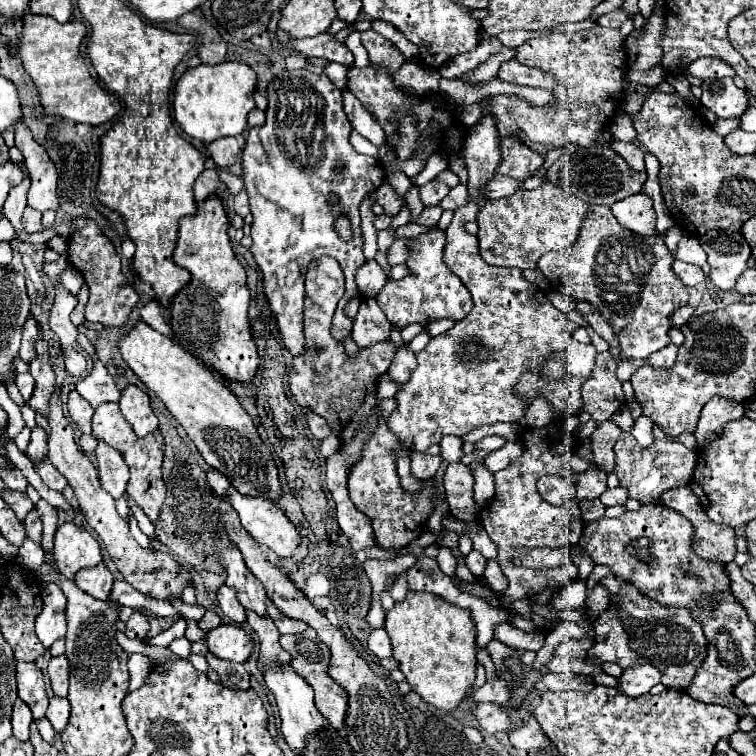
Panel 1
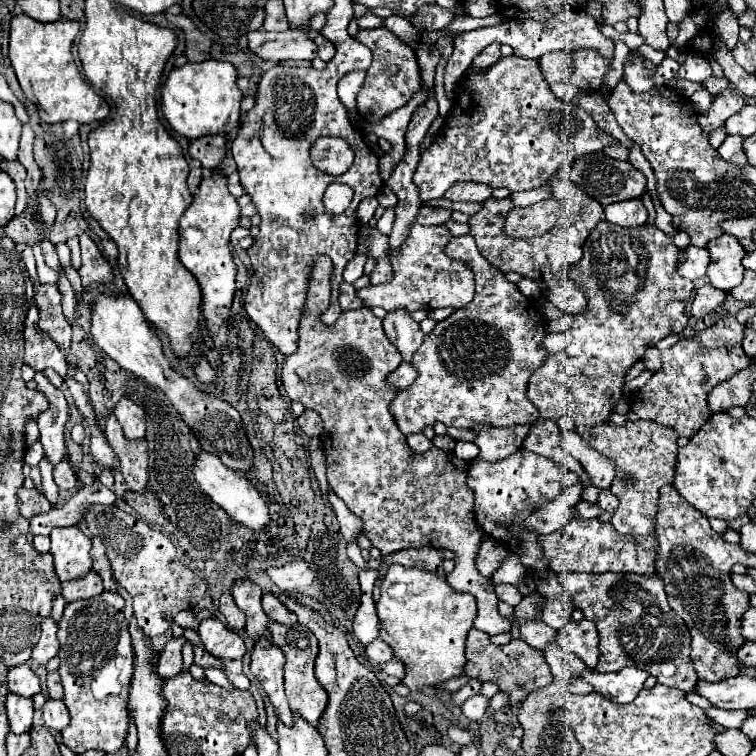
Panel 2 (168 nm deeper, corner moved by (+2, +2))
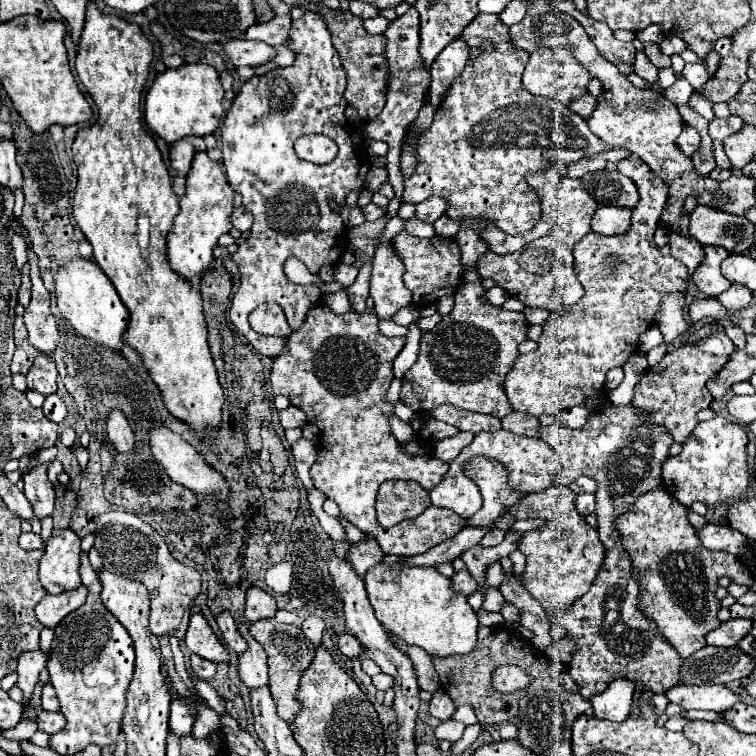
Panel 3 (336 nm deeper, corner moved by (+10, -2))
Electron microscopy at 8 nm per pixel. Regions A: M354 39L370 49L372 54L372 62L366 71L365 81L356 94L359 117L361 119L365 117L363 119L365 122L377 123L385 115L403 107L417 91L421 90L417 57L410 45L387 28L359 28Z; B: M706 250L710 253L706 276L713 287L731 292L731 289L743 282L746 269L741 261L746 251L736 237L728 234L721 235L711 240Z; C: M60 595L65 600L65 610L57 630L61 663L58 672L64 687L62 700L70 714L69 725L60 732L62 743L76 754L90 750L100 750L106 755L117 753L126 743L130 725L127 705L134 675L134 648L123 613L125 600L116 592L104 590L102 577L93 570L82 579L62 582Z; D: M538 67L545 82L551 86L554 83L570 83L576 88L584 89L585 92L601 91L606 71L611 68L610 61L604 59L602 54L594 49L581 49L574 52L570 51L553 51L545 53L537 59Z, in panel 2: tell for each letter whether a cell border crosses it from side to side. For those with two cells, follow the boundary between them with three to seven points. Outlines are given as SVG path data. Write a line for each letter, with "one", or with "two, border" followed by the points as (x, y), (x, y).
A: one
B: one
C: two, border (104, 591), (91, 598), (72, 600), (65, 604)
D: two, border (572, 52), (573, 75), (570, 82)

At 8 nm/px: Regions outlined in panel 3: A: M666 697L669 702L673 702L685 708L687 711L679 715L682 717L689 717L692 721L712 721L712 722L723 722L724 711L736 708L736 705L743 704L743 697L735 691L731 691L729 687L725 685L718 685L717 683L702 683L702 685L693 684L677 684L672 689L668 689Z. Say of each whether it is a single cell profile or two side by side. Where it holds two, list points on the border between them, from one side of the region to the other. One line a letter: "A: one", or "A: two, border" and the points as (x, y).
A: two, border (687, 710), (689, 708), (705, 708), (722, 713)

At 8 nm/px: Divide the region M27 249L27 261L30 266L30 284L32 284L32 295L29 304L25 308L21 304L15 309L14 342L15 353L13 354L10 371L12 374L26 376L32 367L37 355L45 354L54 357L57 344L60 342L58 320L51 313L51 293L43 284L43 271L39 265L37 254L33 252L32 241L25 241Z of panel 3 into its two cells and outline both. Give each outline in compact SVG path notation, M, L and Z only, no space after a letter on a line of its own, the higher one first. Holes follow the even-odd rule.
M25 241L27 261L30 266L30 284L32 295L29 304L24 308L26 340L39 354L54 357L57 344L60 342L58 320L51 313L51 293L43 284L43 271L37 254L33 252L32 241Z
M19 304L15 309L14 342L16 349L12 357L10 371L12 374L26 376L35 358L40 354L36 352L34 347L26 340L27 332L23 315L24 308Z

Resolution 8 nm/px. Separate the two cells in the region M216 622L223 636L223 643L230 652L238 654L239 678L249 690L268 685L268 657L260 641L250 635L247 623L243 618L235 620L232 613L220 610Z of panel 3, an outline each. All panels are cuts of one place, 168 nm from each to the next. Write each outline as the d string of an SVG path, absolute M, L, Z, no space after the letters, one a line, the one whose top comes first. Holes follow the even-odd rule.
M220 610L220 613L216 615L216 622L223 636L223 643L228 646L230 652L240 654L247 650L245 638L242 637L241 632L237 629L236 620L232 617L232 613Z
M243 618L236 620L237 629L247 643L247 650L238 654L239 678L245 683L249 690L256 689L262 685L268 685L268 657L260 641L256 641L250 635L247 623Z

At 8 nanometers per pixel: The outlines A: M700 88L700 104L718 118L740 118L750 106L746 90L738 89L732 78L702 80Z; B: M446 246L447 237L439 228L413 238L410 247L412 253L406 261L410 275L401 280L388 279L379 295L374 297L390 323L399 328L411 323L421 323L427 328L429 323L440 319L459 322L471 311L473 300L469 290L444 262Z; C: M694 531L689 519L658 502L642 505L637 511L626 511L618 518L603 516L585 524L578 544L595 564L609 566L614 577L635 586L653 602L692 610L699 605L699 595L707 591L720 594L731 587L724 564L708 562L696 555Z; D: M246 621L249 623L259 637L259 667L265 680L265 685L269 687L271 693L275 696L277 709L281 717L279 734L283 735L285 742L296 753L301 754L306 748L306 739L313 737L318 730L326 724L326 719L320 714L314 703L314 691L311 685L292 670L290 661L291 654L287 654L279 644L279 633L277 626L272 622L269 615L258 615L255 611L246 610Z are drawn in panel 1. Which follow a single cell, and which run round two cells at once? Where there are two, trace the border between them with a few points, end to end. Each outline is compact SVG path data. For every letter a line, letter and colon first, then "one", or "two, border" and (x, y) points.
A: one
B: one
C: one
D: two, border (289, 664), (270, 664), (262, 670)

